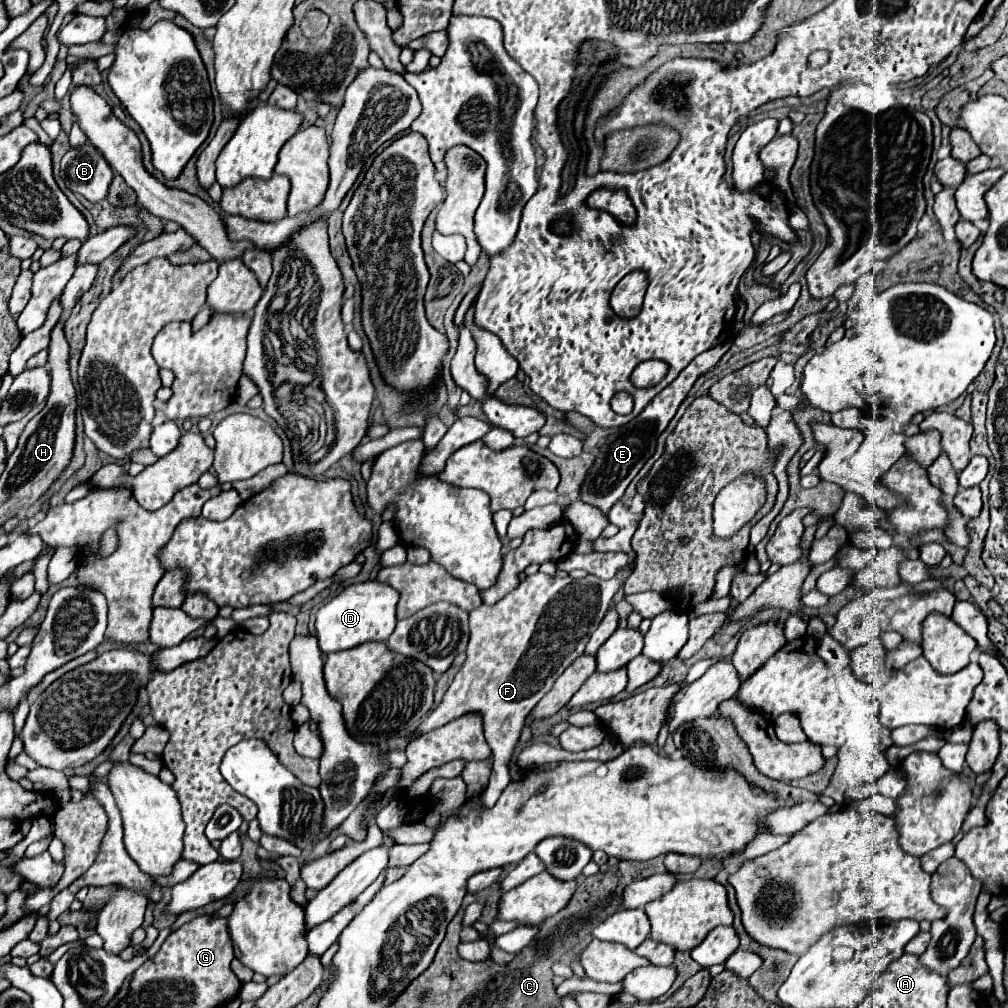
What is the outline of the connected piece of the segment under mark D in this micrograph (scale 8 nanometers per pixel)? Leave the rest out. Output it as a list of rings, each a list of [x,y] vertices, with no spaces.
[[[367,580],[361,584],[351,584],[343,588],[335,598],[331,598],[317,612],[317,640],[323,654],[355,648],[363,642],[385,642],[395,628],[395,606],[399,600],[399,592],[391,590],[391,586],[381,584],[377,580]]]

